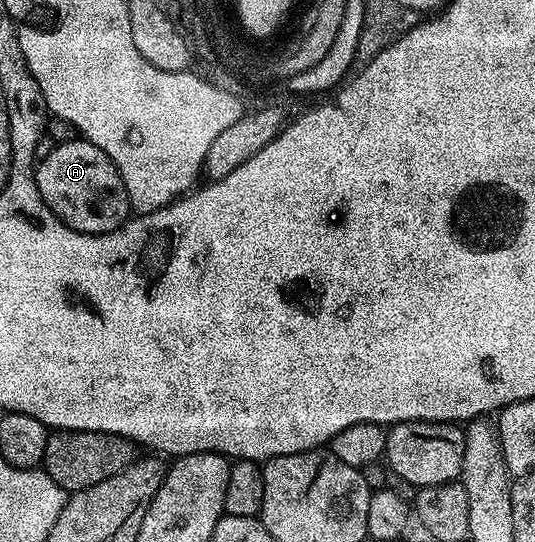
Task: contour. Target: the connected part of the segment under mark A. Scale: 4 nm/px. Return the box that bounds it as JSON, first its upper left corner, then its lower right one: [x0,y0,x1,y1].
[34,139,131,233]

